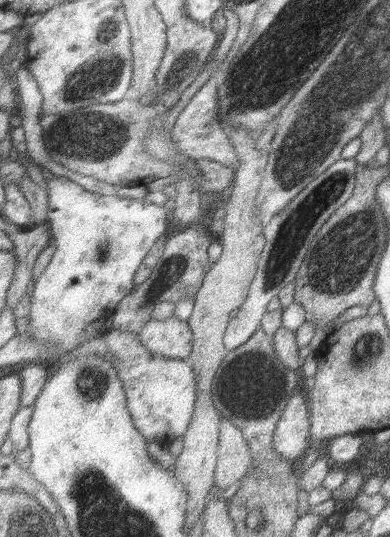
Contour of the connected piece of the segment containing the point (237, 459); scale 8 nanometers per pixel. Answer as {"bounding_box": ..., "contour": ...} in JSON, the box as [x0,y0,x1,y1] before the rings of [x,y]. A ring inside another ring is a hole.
{"bounding_box":[215,415,251,493],"contour":[[[221,415],[221,433],[219,433],[219,453],[215,469],[215,485],[229,493],[243,479],[251,467],[251,457],[243,433]]]}

